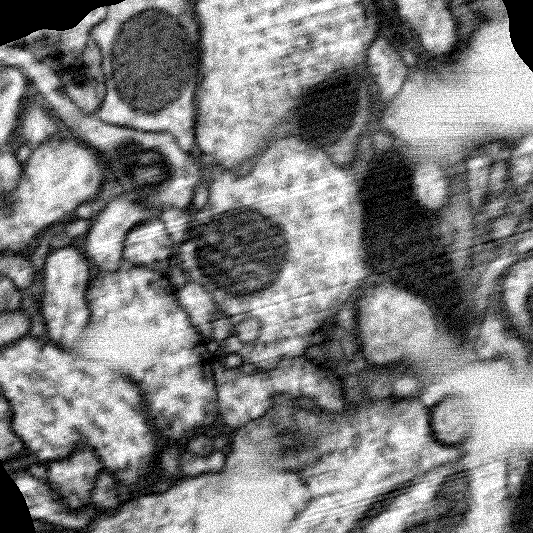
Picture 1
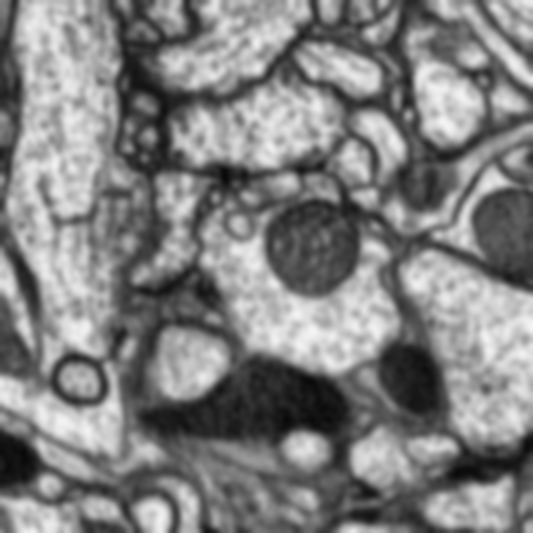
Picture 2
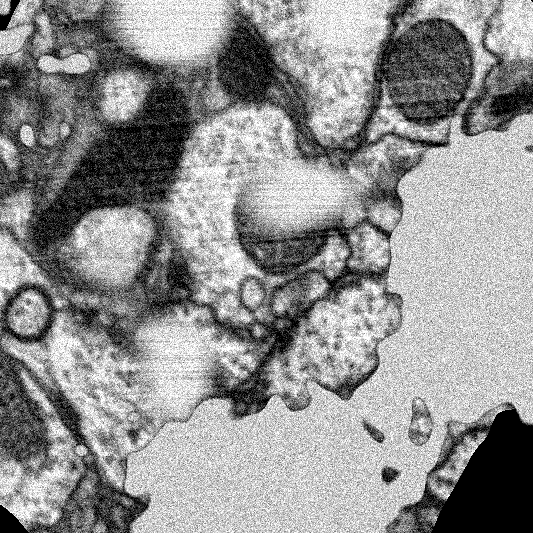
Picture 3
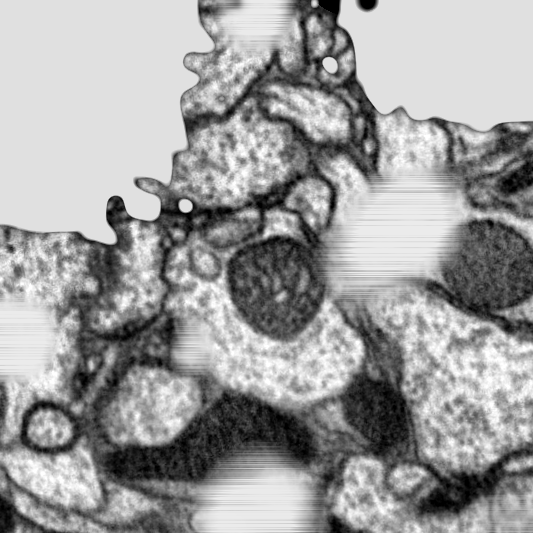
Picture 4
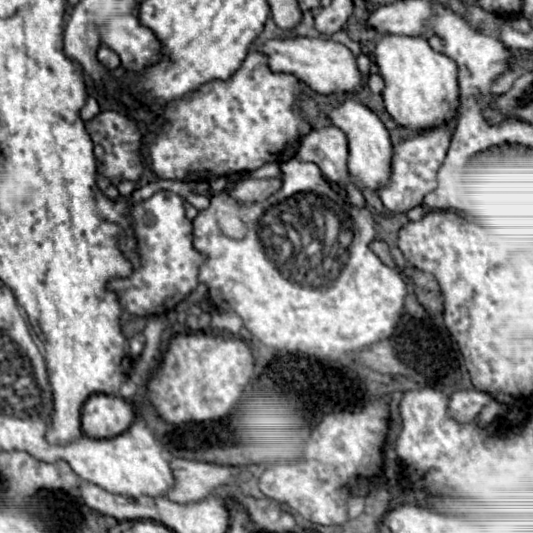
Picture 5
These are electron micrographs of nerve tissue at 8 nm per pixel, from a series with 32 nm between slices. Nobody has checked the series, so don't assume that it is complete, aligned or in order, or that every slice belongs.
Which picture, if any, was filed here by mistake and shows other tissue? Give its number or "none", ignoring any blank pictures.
none

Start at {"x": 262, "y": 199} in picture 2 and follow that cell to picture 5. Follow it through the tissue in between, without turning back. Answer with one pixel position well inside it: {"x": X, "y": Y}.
{"x": 249, "y": 189}

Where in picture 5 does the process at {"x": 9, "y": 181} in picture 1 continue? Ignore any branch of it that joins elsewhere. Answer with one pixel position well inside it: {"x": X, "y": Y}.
{"x": 405, "y": 18}

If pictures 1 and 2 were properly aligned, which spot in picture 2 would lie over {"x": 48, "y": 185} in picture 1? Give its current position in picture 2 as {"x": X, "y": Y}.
{"x": 446, "y": 92}

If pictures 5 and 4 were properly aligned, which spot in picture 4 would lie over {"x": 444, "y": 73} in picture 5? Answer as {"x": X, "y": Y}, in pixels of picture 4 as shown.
{"x": 438, "y": 144}

